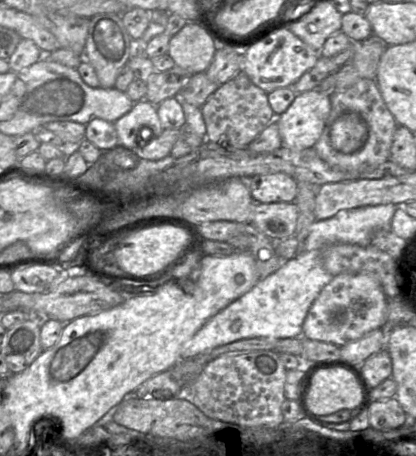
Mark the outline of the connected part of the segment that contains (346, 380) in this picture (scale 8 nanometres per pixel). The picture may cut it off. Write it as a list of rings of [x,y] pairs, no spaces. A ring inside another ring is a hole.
[[[334,367],[315,373],[306,404],[317,417],[355,408],[361,399],[361,387],[354,374],[345,368]]]

